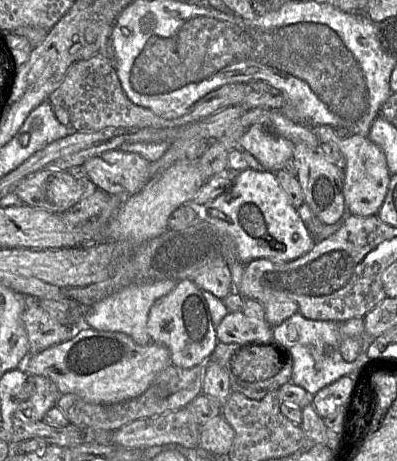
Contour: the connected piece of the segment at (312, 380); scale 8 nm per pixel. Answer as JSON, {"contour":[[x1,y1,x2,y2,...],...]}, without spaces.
{"contour":[[297,312,273,327,273,343,285,347,292,357,291,383,313,395,339,378,356,372,357,358,352,362,344,360,334,362,331,356,325,353,325,345,330,345,338,350,345,337,360,339,361,352,366,352,375,338,365,333,363,318,352,318,342,322,310,320]]}

